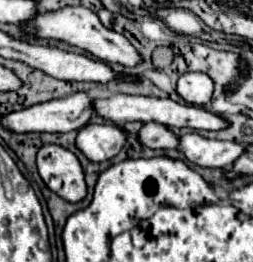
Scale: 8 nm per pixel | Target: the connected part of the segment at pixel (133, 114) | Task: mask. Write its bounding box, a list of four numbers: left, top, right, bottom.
[94,95,230,131]

